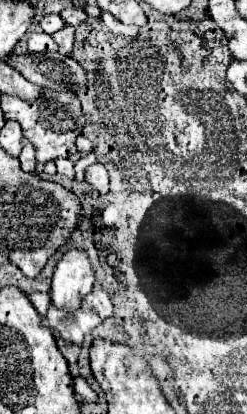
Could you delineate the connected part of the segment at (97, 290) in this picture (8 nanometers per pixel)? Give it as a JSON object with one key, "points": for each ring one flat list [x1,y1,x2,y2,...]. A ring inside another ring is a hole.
{"points":[[98,282,94,284,94,290,92,290,88,296,82,298,82,304,94,308,94,310,100,314,100,318,112,316,112,302,110,302,110,296,104,292,104,288,102,288]]}

